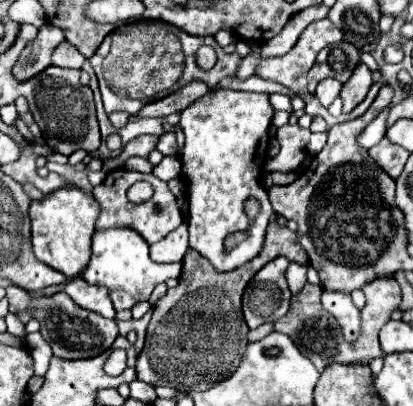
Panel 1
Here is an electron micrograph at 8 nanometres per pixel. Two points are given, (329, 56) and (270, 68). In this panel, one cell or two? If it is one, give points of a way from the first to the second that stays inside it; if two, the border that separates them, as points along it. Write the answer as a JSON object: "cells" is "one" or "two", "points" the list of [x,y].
{"cells":"two","points":[[313,94],[307,92],[308,71],[313,67],[318,53],[324,47],[337,45],[343,40]]}

